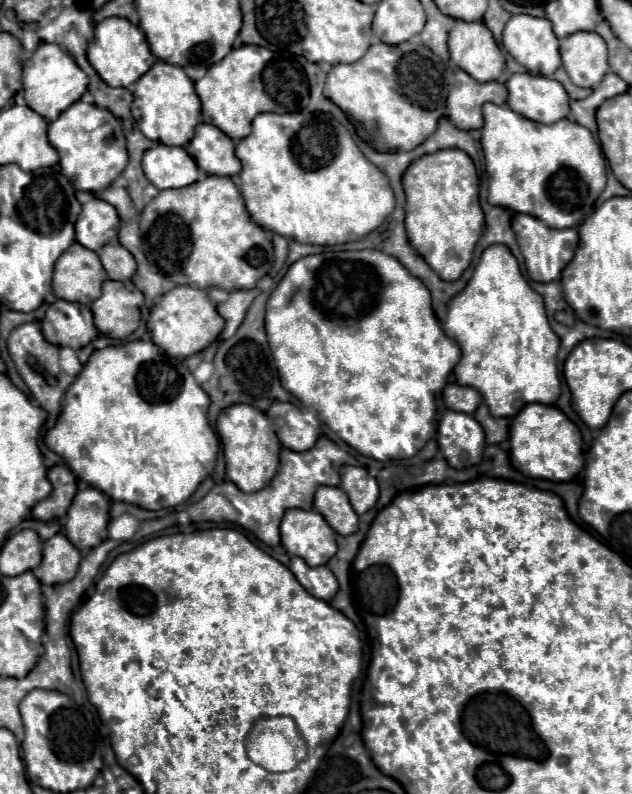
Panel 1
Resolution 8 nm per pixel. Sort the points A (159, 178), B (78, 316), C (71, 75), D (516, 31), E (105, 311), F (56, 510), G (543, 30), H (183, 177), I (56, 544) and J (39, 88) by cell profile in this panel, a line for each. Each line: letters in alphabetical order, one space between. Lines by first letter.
A H
B
C J
D G
E
F
I

